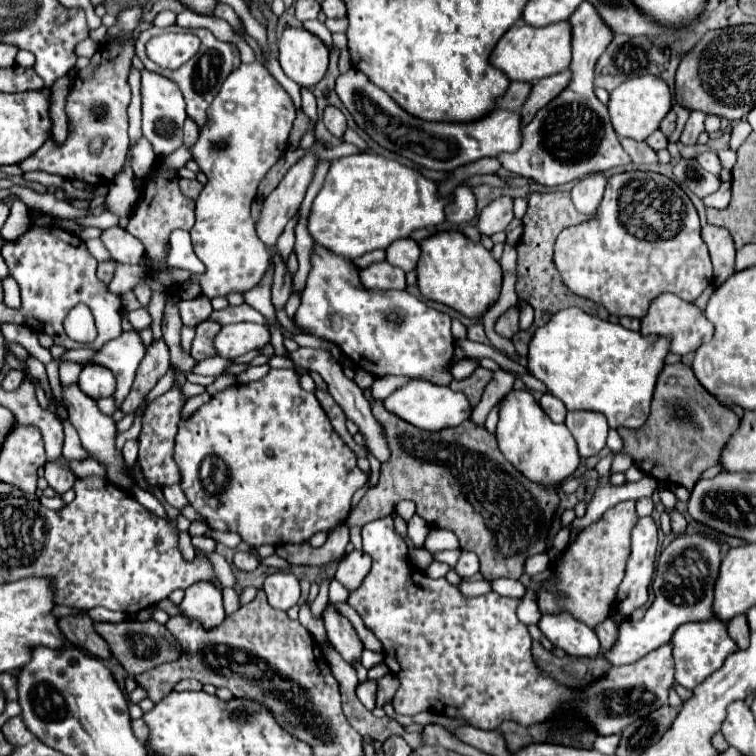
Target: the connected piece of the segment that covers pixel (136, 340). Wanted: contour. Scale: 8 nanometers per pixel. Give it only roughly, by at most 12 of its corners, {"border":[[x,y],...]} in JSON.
{"border":[[123,333],[95,351],[85,367],[113,371],[115,407],[129,395],[145,347],[139,333]]}

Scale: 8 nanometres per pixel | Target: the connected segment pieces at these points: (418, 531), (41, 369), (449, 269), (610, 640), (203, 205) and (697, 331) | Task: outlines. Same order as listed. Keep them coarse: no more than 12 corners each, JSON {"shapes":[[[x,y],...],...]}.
{"shapes":[[[413,515],[407,523],[409,537],[415,545],[423,545],[429,525]],[[31,357],[27,369],[31,377],[39,379],[45,393],[51,391],[47,381],[45,365]],[[459,229],[423,239],[425,299],[481,317],[503,271]],[[611,619],[597,625],[601,649],[609,651],[617,641],[617,625]],[[257,61],[225,79],[191,149],[209,299],[271,267],[251,203],[295,105]],[[661,295],[641,319],[643,335],[671,339],[687,355],[713,337],[713,325],[677,295]]]}

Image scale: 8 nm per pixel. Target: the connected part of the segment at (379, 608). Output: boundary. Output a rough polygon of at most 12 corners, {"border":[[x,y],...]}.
{"border":[[393,517],[347,603],[401,683],[397,713],[491,731],[577,711],[619,735],[667,705],[669,645],[571,689],[519,599],[463,597]]}

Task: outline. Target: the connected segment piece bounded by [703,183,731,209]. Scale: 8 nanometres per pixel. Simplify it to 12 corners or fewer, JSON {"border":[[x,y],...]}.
{"border":[[723,183],[713,197],[703,203],[713,209],[725,209],[729,205],[729,185]]}

